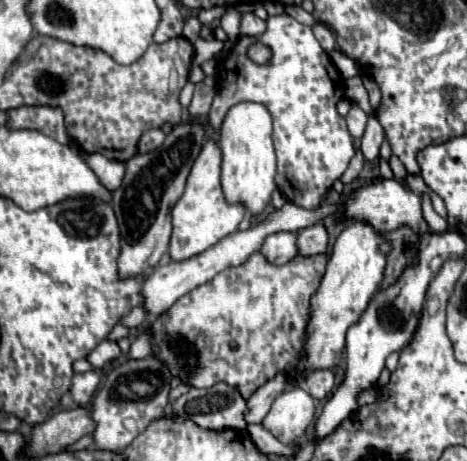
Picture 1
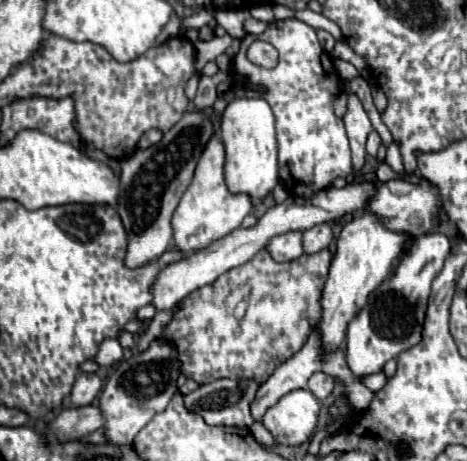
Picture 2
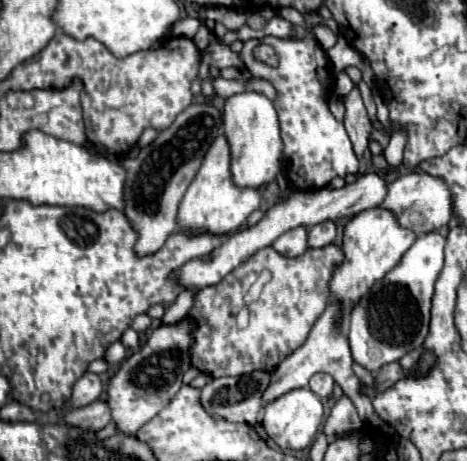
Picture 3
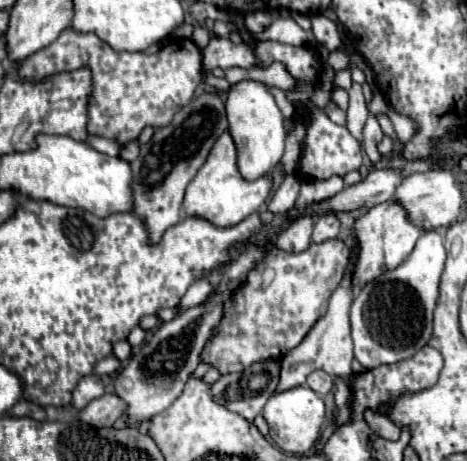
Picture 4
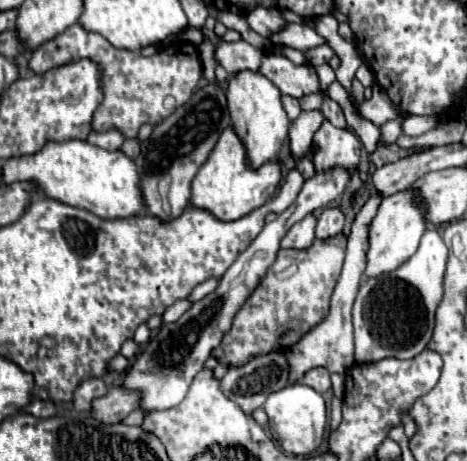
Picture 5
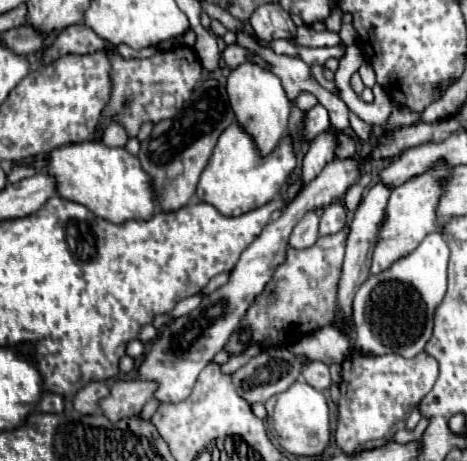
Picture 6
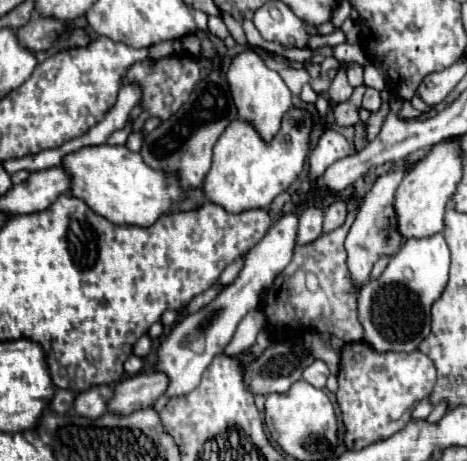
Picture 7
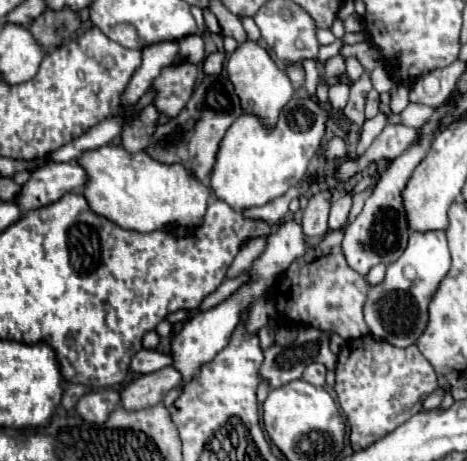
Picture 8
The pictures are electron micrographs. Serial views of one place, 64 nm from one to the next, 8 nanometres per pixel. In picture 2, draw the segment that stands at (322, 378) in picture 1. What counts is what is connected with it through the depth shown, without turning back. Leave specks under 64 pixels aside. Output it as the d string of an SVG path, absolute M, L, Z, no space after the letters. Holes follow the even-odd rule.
M316 372L310 376L308 380L308 390L318 398L318 400L324 400L326 396L330 396L334 388L334 378L330 374L324 374L324 372Z

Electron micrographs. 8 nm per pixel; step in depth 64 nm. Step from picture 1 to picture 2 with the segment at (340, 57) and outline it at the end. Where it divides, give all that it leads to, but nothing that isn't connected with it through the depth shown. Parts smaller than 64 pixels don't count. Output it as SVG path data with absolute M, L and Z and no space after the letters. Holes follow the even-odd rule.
M334 58L334 66L336 66L338 74L340 74L344 80L352 80L352 78L358 76L358 70L356 70L350 62L344 62L344 60L340 60L340 58Z

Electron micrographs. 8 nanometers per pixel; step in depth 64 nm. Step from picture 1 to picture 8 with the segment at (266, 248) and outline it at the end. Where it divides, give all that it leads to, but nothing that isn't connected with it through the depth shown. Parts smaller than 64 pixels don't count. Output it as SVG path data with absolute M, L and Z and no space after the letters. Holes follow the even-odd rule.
M330 192L316 194L302 216L302 232L306 238L324 236L328 232L328 210L330 210Z

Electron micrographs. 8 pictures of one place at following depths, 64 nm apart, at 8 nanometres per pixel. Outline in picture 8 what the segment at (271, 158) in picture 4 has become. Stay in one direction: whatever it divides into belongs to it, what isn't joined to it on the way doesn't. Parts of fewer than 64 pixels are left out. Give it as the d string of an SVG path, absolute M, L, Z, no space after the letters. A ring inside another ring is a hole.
M246 40L244 44L240 44L226 66L228 78L234 84L234 92L240 98L240 106L246 114L254 114L262 120L262 124L266 128L274 128L278 122L278 114L282 112L282 108L288 104L288 100L294 94L294 88L290 84L290 80L286 78L286 74L276 66L276 62L270 58L268 50L262 44L250 42Z

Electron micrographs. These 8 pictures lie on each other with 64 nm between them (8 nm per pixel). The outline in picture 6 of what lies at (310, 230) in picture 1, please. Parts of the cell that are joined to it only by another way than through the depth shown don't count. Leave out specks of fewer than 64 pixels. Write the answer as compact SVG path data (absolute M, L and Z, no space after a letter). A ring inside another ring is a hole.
M330 204L320 216L320 236L336 234L346 226L346 210L342 204Z

